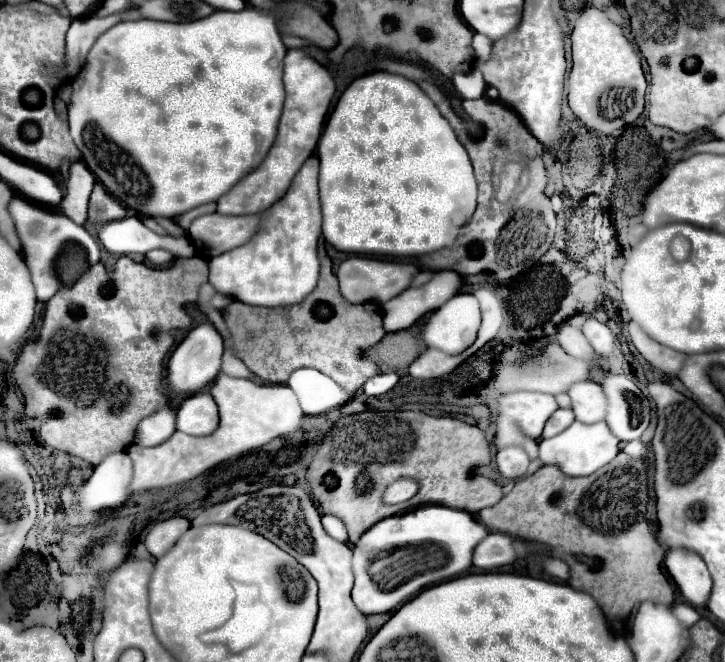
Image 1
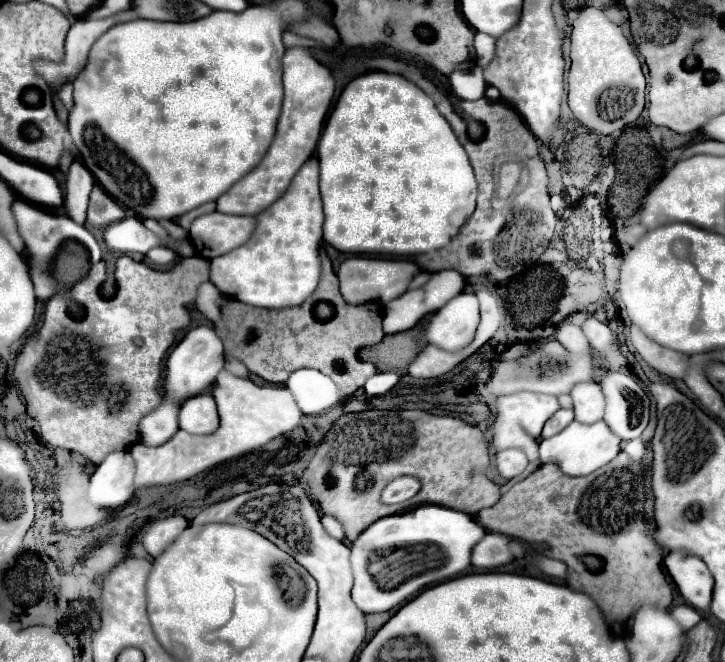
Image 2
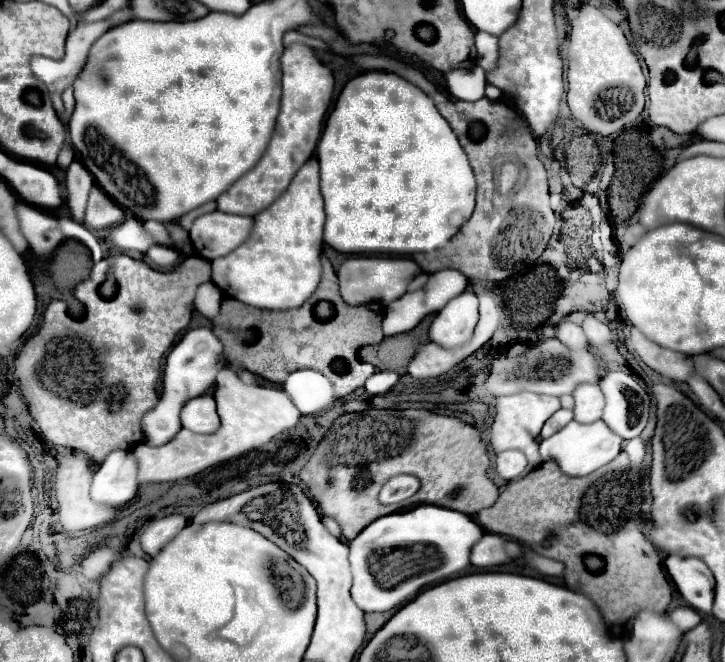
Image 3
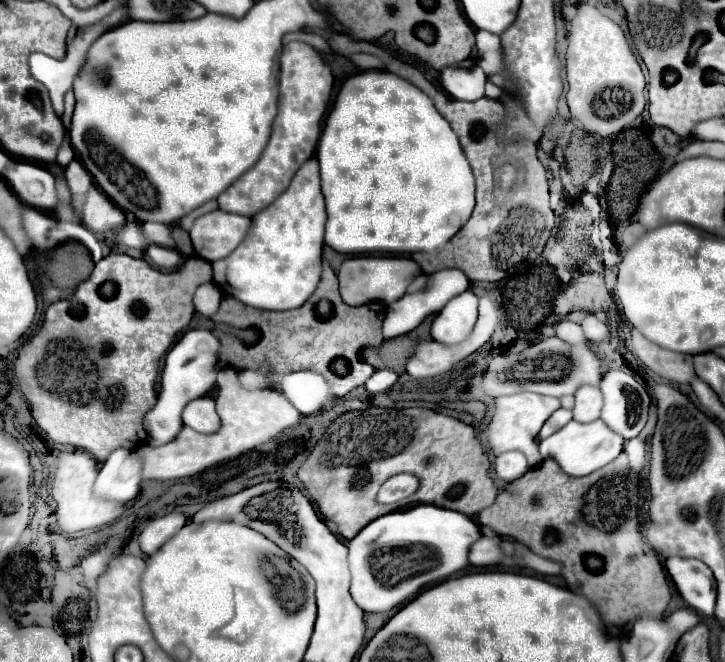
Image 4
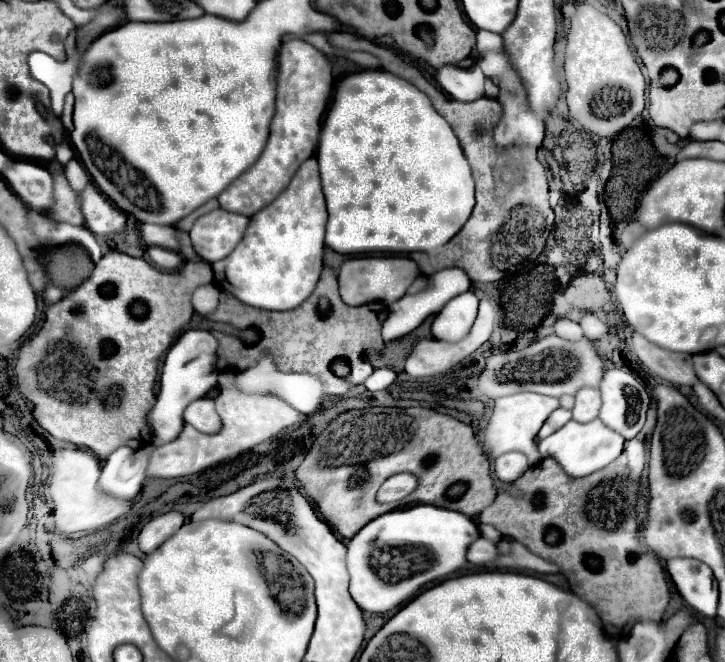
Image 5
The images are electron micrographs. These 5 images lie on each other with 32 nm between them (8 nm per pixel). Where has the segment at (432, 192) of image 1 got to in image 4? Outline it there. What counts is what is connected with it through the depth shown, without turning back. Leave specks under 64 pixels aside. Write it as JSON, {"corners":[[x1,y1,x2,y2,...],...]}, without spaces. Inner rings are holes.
{"corners":[[370,70,358,76,352,76,344,82,340,88,334,108,330,110,324,132,318,142,316,158,320,162,320,174,322,174,322,194,326,198,326,212,328,212,328,222,326,222,326,244,332,246,336,252,342,254,414,254,414,252,430,252,440,246,444,246,470,218,474,210,474,176,470,172,470,166,466,162,466,154,452,132,450,124,438,114,434,108,434,102,414,84,408,80,384,72,384,70]]}

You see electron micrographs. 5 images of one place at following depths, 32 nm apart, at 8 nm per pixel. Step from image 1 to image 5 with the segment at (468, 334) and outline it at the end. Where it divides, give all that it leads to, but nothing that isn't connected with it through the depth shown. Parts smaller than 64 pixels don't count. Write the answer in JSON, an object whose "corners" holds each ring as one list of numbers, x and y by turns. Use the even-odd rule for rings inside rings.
{"corners":[[472,290,452,298,434,318,432,336,444,342,460,342,468,336,478,314,478,298]]}

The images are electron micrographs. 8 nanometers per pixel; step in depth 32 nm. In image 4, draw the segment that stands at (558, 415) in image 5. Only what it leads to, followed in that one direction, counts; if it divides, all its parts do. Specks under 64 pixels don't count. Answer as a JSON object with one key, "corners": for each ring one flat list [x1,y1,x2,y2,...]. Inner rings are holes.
{"corners":[[560,408,560,410,556,410,546,422,544,422,544,426,542,426,542,430,540,430,540,438,544,440,544,438,548,438,550,434,554,434,554,432,558,432,564,424,568,424,572,420,572,410,566,410,566,408]]}

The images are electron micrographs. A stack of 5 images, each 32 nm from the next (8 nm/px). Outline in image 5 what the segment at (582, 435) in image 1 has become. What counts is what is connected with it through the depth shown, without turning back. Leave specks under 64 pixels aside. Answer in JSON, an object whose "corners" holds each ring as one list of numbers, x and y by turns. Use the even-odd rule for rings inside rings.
{"corners":[[570,420,558,432,540,440,538,450,540,450,542,458,554,458,568,476,582,478,582,476,588,476,588,474,608,466,612,460,616,460,622,452,622,444,624,444,624,438,620,434,616,434,614,430,610,430,602,420,592,420,588,424]]}

